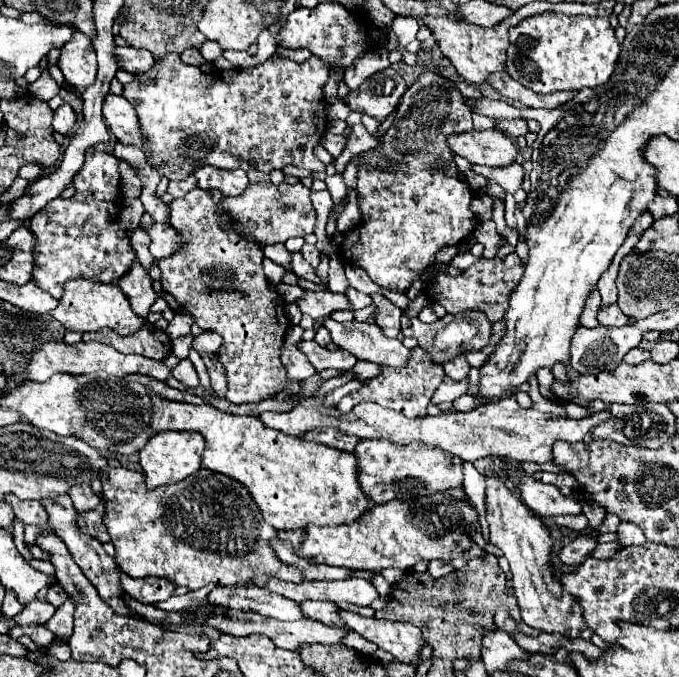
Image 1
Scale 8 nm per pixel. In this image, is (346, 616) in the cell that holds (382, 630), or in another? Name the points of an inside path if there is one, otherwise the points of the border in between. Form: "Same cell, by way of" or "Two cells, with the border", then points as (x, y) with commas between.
Same cell, by way of (364, 622)

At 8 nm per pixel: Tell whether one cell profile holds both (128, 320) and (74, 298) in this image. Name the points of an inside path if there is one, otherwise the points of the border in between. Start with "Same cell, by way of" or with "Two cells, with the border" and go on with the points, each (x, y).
Same cell, by way of (102, 305)

